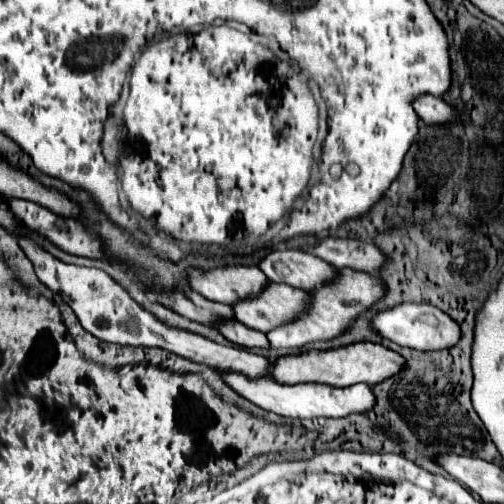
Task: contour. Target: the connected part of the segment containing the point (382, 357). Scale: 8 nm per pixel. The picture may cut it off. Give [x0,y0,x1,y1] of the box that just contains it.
[273,342,405,386]

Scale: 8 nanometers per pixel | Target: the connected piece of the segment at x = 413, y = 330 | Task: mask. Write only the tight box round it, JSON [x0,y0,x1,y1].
[373,304,461,352]

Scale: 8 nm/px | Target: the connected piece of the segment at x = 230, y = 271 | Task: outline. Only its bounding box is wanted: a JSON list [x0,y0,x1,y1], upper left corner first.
[189,266,269,306]

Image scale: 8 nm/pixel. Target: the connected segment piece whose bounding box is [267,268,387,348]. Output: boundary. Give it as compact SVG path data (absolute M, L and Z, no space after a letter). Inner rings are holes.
M343 268L337 272L337 280L333 280L333 284L325 284L325 288L317 288L317 292L313 292L313 308L309 308L309 312L305 312L301 320L293 320L293 324L277 328L277 332L269 332L267 338L273 348L303 348L311 342L333 340L339 334L347 332L365 310L369 310L385 296L387 284L379 274L365 274Z

